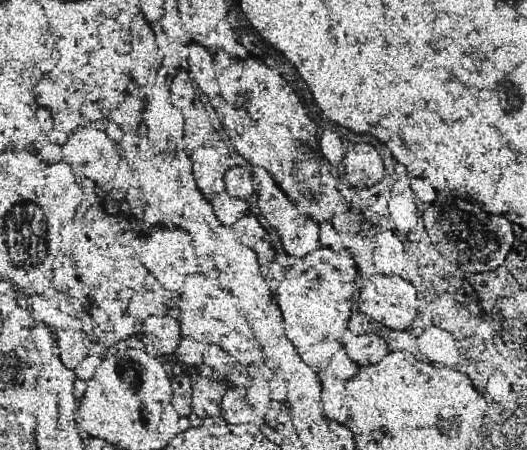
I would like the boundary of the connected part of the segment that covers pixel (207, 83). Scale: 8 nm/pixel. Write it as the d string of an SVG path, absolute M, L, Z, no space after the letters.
M195 43L187 45L187 71L195 83L195 87L203 93L207 101L213 101L217 97L217 83L213 81L213 69L215 69L215 55Z

